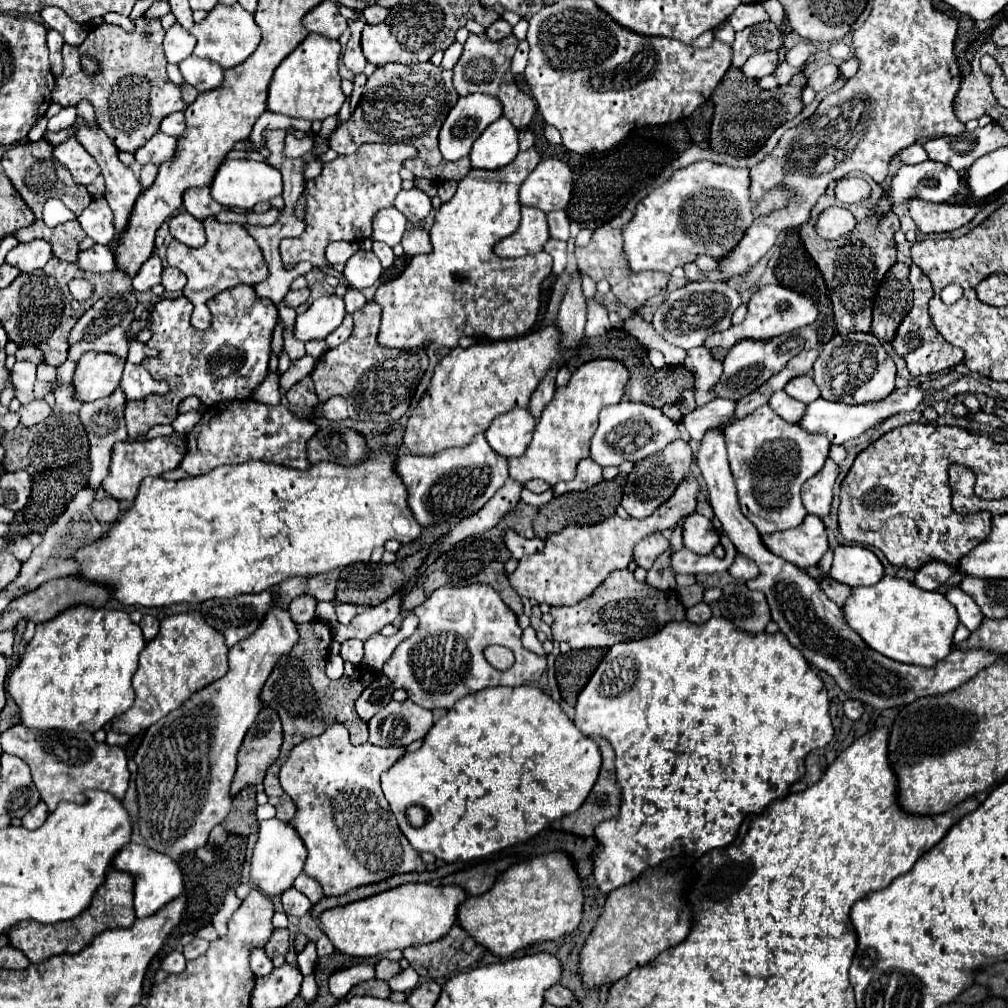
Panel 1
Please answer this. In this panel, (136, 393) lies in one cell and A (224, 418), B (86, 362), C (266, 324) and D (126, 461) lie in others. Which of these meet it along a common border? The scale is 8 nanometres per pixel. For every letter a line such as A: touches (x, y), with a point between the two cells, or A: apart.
A: apart
B: touches (121, 374)
C: touches (152, 378)
D: apart

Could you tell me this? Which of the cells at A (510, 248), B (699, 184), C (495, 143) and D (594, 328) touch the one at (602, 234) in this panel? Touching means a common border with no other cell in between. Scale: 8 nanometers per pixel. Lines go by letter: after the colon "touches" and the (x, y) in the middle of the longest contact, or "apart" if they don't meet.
A: apart
B: touches (625, 260)
C: apart
D: touches (589, 277)

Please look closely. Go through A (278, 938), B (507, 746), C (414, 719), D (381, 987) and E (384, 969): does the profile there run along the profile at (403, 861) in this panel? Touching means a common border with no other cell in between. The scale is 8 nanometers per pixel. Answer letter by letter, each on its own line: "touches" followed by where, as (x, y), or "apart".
A: apart
B: touches (392, 810)
C: touches (385, 747)
D: apart
E: apart

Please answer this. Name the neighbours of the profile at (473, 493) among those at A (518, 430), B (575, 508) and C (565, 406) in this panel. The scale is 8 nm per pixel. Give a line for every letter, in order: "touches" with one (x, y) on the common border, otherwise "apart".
A: touches (492, 449)
B: apart
C: touches (507, 469)

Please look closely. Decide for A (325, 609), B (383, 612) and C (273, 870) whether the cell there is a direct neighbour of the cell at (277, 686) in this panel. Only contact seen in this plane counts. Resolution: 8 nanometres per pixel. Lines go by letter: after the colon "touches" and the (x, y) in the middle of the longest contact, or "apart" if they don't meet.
A: touches (321, 621)
B: touches (331, 632)
C: touches (282, 820)

